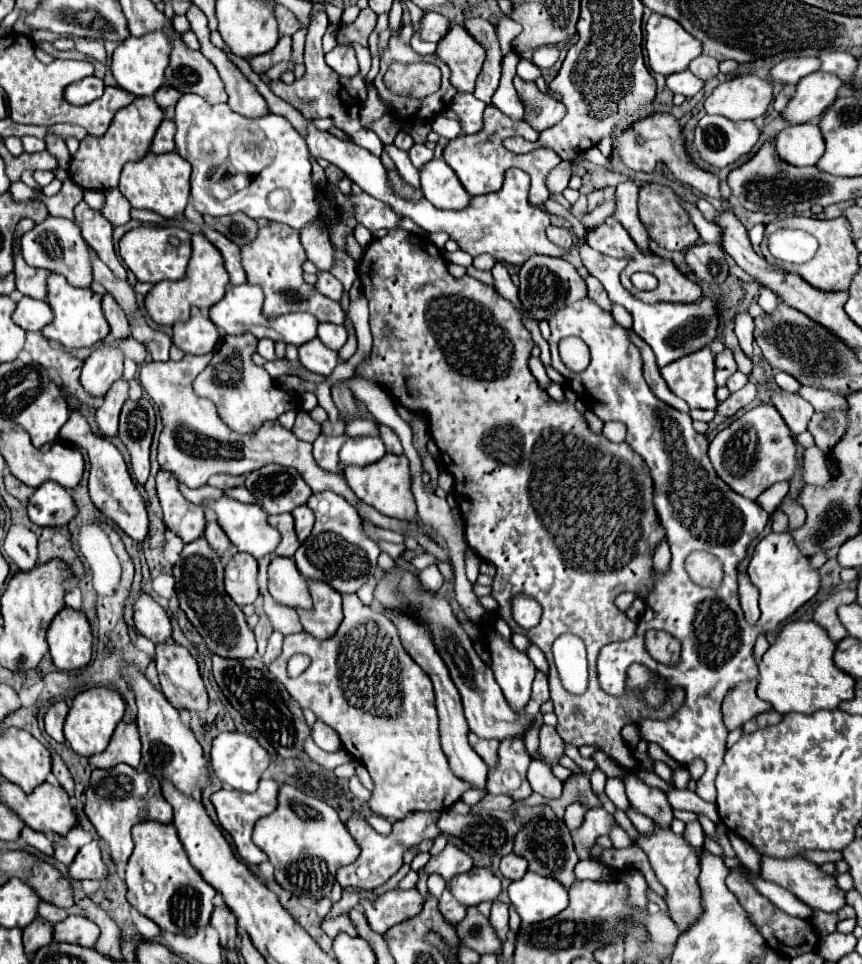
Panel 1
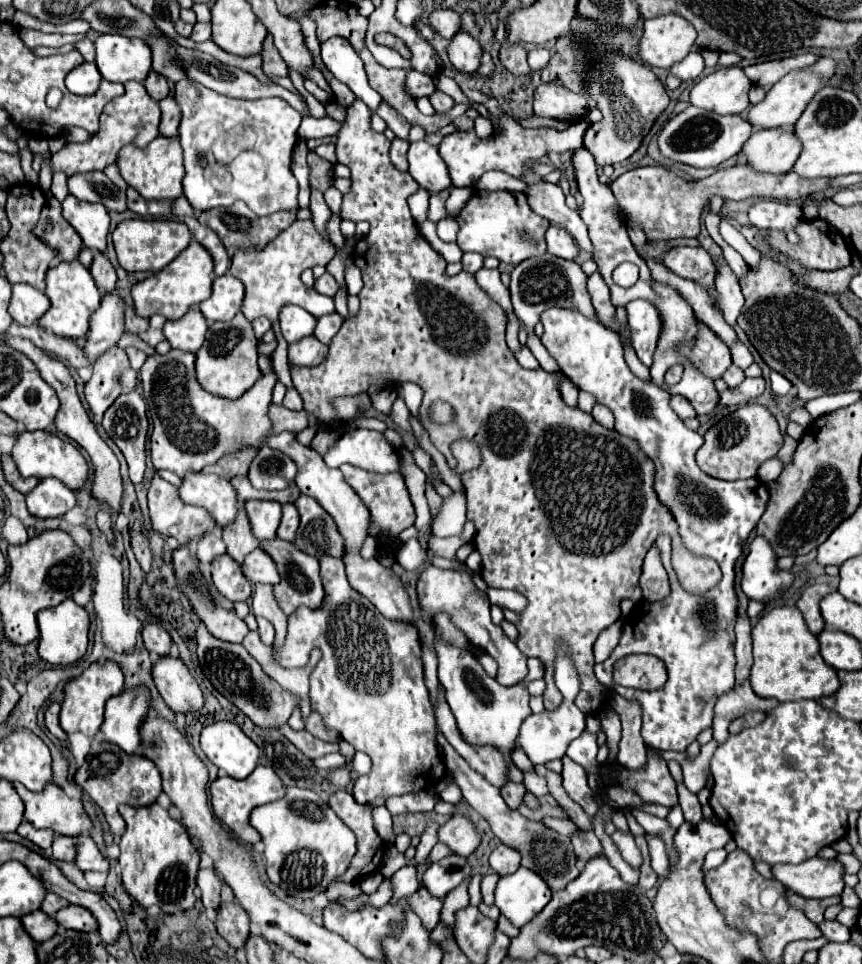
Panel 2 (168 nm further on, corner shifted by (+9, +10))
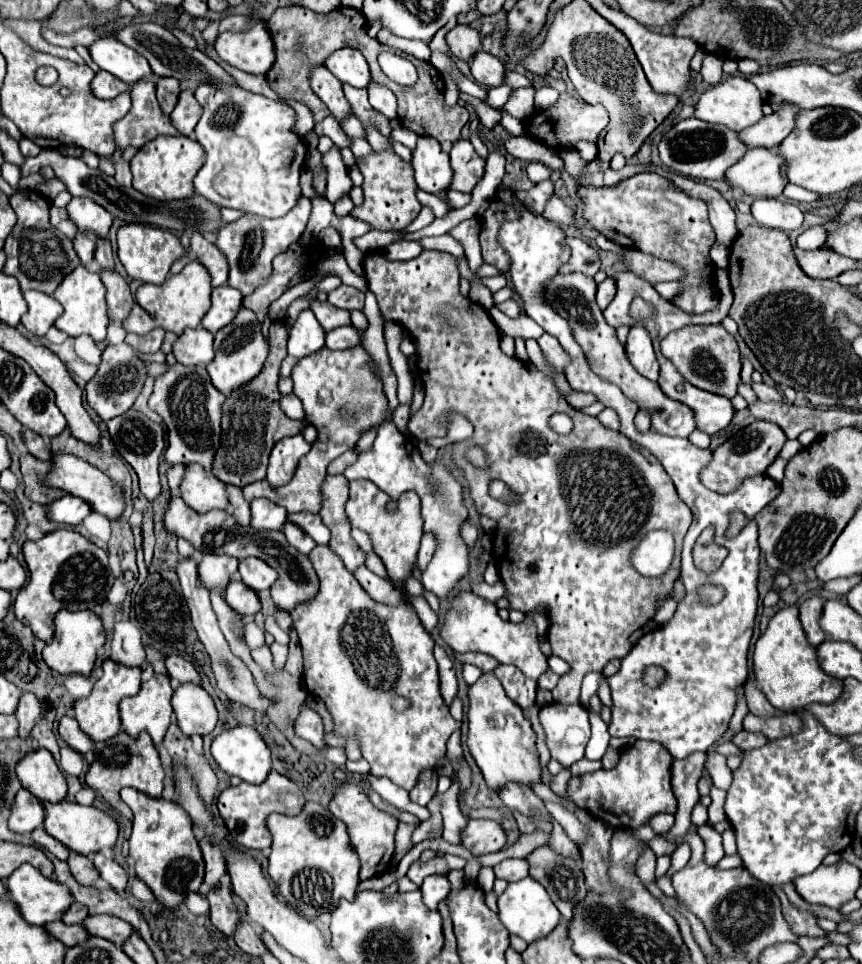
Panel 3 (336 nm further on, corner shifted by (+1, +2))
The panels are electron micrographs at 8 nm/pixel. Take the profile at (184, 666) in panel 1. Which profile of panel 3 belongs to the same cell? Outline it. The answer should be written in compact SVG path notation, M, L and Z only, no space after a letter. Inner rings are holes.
M181 684L173 692L173 712L183 734L209 734L217 726L217 708L213 698L197 684Z

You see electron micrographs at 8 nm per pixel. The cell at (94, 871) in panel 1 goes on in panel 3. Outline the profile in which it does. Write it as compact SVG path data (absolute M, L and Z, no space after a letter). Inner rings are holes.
M95 852L93 854L93 864L95 864L99 876L105 882L109 882L113 888L117 888L121 892L125 890L125 886L127 886L127 872L113 858L107 858L103 852Z

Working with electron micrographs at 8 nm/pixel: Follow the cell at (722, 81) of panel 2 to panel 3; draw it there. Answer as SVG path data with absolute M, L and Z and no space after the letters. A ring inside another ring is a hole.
M729 76L701 94L701 98L695 106L695 116L699 120L713 122L713 124L725 124L727 128L741 132L743 128L747 128L747 126L755 124L759 118L763 118L761 106L763 106L763 100L761 100L757 88L745 76Z

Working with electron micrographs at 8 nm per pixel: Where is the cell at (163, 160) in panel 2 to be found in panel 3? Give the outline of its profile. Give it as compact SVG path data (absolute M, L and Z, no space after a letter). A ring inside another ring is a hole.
M159 136L147 142L131 160L133 188L155 200L185 200L193 196L193 176L201 168L203 148L185 136Z

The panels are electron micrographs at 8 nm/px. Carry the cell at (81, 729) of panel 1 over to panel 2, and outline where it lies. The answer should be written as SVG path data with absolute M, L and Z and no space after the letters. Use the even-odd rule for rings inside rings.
M105 660L103 664L99 664L99 662L91 664L79 678L75 678L73 682L69 682L65 686L65 700L61 704L61 728L67 734L83 732L89 738L95 738L103 724L105 702L111 696L121 694L121 692L123 692L123 672L117 662Z

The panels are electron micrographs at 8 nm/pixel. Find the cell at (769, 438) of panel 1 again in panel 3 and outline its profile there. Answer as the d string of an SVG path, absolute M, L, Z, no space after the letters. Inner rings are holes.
M755 420L753 424L749 424L747 428L739 430L735 436L731 436L727 442L723 442L713 452L711 462L701 470L701 482L709 490L715 490L715 492L721 492L721 494L733 492L735 488L741 486L741 482L745 478L765 474L765 470L773 464L773 460L781 452L785 440L787 438L785 438L783 430L777 424L763 422L763 420Z

